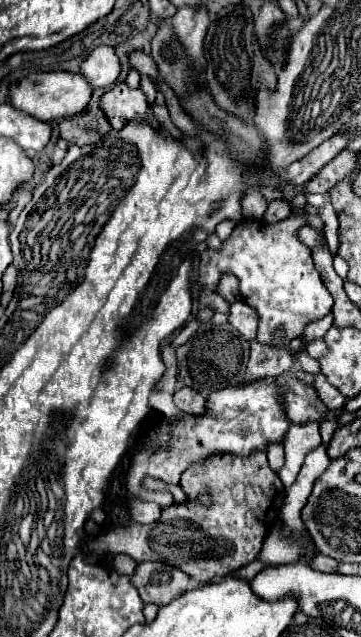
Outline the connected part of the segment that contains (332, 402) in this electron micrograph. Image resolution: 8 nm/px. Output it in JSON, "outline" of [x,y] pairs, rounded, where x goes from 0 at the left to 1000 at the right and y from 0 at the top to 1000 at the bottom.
{"outline":[[[884,586],[884,589],[873,592],[867,608],[873,608],[873,614],[878,614],[878,623],[884,623],[911,642],[945,642],[945,639],[950,639],[956,626],[945,623],[945,617],[939,617],[922,604],[911,604],[911,598],[895,592],[895,586]]]}

